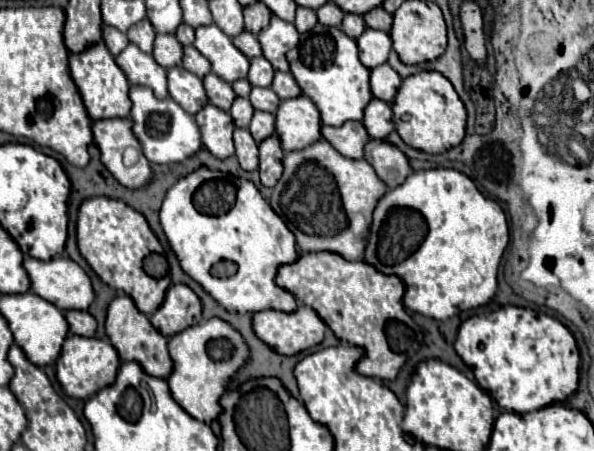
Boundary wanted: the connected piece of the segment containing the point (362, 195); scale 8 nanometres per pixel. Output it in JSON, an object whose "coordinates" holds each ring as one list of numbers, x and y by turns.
{"coordinates":[[320,139,314,145,304,147,300,151,284,153,282,163,284,163,284,175,272,191,270,205,282,217,286,227,294,233,298,247,306,253,310,253,310,251,332,251,332,253,342,255,344,259,362,261,364,259,362,251,366,251,366,239,362,235,356,235,356,231,352,229,352,225,350,225,352,217,356,217,360,213,364,217,364,225,368,223,368,227,366,227,366,231,368,231,372,211,374,211,378,199,388,191,386,183,382,183,382,179,378,179,376,171,370,167,370,163,366,159,354,161,354,159,340,155,326,139]]}

